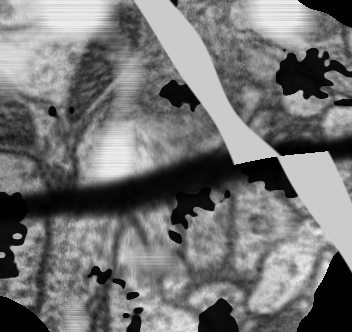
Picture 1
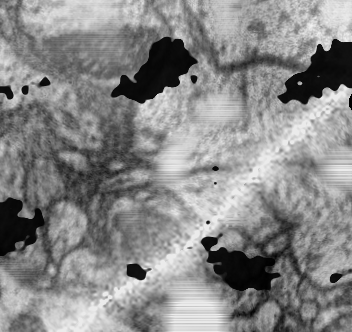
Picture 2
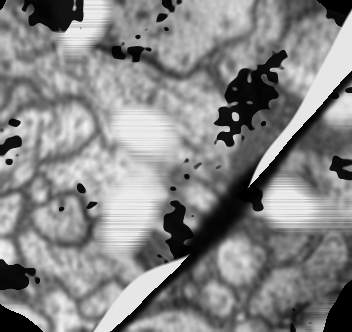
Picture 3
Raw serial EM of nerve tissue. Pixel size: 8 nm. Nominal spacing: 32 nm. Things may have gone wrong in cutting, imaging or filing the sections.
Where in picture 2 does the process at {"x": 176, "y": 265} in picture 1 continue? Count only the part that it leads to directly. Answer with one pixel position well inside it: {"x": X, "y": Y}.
{"x": 276, "y": 244}

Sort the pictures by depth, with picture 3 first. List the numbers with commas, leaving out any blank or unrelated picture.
3, 2, 1

